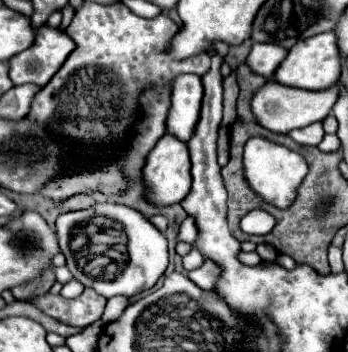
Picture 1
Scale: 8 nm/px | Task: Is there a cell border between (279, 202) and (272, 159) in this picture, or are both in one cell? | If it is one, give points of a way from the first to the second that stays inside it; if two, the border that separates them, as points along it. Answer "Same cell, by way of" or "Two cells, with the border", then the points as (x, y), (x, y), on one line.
Same cell, by way of (280, 181)

